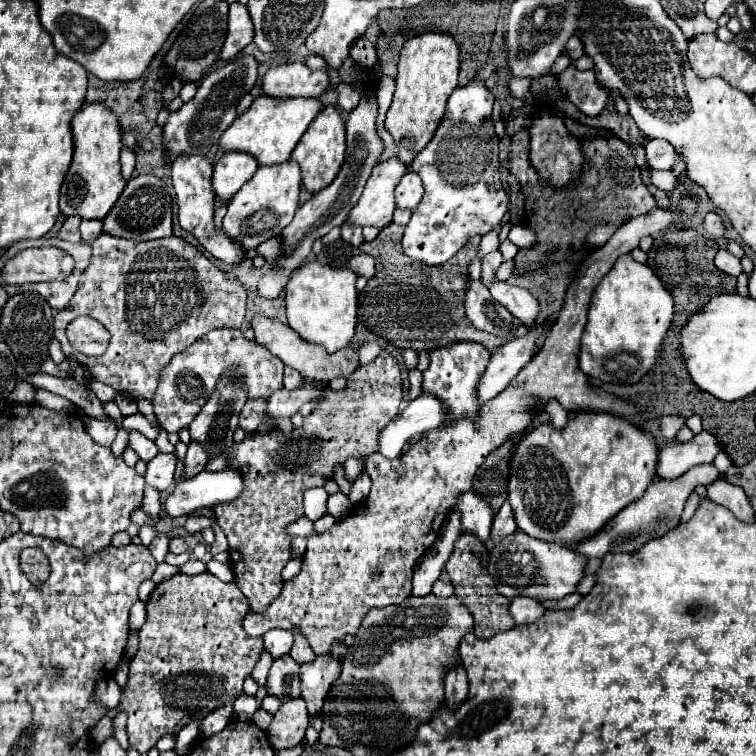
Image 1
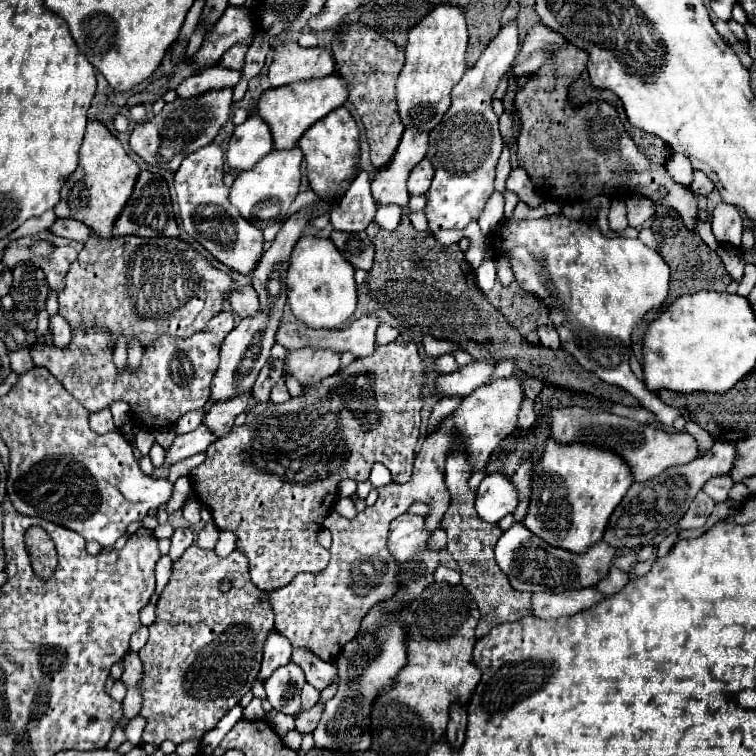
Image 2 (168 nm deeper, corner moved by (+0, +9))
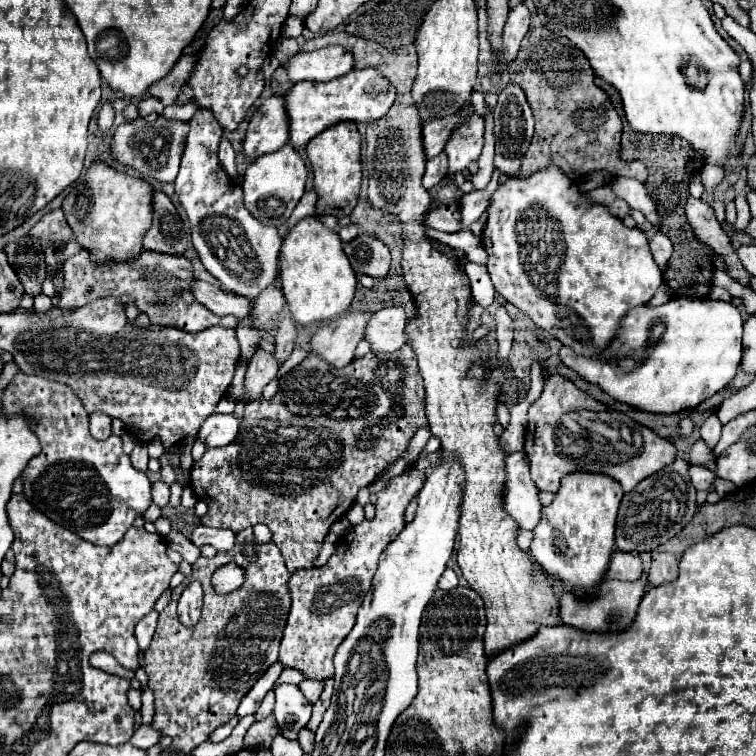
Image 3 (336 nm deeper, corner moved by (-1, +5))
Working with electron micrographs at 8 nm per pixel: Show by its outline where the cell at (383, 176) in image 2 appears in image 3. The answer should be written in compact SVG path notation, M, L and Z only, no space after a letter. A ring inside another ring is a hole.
M472 104L466 106L464 110L460 112L454 112L454 114L448 114L444 118L436 118L432 122L424 122L424 130L422 130L422 140L424 140L424 152L426 152L426 158L434 158L438 156L446 142L450 140L452 132L462 124L462 118L464 116L470 116L472 114Z

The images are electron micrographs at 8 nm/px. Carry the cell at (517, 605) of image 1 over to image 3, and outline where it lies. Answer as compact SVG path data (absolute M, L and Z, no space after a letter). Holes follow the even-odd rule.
M608 580L602 582L600 594L592 600L580 600L574 594L562 594L560 598L560 618L564 624L574 626L576 630L594 630L594 632L618 632L628 630L634 624L636 610L644 596L642 582L622 582L622 580Z

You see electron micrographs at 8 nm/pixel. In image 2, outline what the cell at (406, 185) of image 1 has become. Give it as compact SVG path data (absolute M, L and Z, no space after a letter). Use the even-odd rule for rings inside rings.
M425 158L421 160L409 174L407 178L407 192L409 196L421 196L427 192L429 184L431 184L431 178L433 178L433 166L431 162Z

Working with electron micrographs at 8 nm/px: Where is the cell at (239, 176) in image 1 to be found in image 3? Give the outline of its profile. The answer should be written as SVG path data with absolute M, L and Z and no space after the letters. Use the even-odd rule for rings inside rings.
M274 94L260 104L250 120L244 140L244 154L248 158L258 158L262 154L276 152L288 144L288 132L284 94Z

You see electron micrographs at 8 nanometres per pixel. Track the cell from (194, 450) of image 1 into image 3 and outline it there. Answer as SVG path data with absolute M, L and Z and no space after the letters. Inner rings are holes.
M262 348L252 356L246 372L246 392L248 398L244 402L250 402L262 394L262 388L274 380L278 374L278 360L272 352L264 352Z

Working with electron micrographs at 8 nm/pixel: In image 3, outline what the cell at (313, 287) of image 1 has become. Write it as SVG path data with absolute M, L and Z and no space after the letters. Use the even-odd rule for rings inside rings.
M308 216L286 232L280 248L280 282L292 320L302 326L344 314L350 308L358 284L340 236L326 228L318 216Z

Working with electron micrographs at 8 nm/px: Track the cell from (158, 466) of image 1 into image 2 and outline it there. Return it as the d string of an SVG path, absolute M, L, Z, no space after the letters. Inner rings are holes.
M199 426L197 430L187 432L187 434L179 434L173 440L173 444L165 450L165 462L163 462L163 466L169 468L175 462L191 458L191 456L195 456L199 452L205 452L209 448L209 444L215 442L215 440L217 438L213 438L213 434L205 426Z

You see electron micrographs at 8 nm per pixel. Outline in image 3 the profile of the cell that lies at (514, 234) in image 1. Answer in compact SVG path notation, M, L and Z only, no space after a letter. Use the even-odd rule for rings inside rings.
M550 164L528 178L508 178L498 186L488 206L482 244L488 252L488 272L498 294L526 312L536 326L544 328L564 346L570 346L576 354L592 356L608 348L620 318L628 310L648 302L662 284L660 268L654 266L644 232L640 232L638 226L624 226L622 220L610 214L608 206L592 202L556 164Z

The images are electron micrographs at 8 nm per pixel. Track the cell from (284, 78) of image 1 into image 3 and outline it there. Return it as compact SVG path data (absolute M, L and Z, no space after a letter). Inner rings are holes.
M338 44L296 54L286 64L288 76L294 84L302 80L318 80L318 82L334 80L348 74L352 68L354 68L354 56L350 58L350 52Z

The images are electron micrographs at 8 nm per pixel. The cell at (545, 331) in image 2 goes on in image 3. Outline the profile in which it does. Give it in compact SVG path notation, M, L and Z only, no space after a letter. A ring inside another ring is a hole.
M678 296L670 298L662 306L636 306L620 322L620 330L612 340L612 346L594 358L574 354L570 348L560 348L560 358L568 368L574 368L586 382L600 386L614 400L634 406L652 414L678 414L696 408L706 398L720 392L736 374L742 360L742 316L730 302L718 302L710 298ZM616 360L618 366L604 362Z

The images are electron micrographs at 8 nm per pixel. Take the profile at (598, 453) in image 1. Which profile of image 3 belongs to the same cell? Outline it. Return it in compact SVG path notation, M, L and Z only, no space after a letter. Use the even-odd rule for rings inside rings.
M578 472L562 478L554 502L544 508L542 522L534 530L530 554L556 582L562 582L564 592L594 594L602 584L610 554L616 550L614 526L622 494L614 478Z

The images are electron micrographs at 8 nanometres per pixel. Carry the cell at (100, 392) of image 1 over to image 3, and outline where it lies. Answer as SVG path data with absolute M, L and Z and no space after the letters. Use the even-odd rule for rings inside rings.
M92 412L90 414L90 432L94 438L98 440L106 440L112 432L110 432L110 422L112 418L108 414L102 412Z

